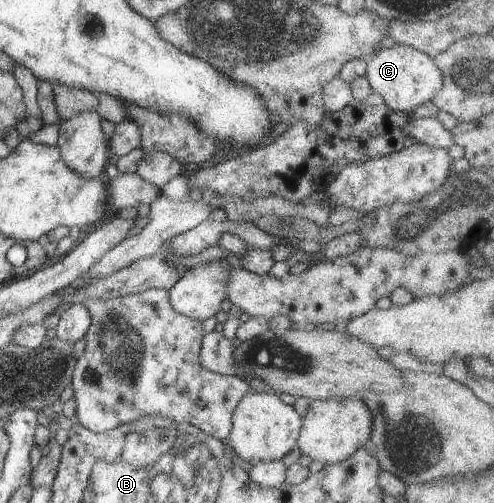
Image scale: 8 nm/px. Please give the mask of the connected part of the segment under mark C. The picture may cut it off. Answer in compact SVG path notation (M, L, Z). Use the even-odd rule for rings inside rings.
M396 44L392 48L382 48L366 59L368 69L365 78L392 111L411 112L430 101L443 85L443 73L429 55L413 47Z

